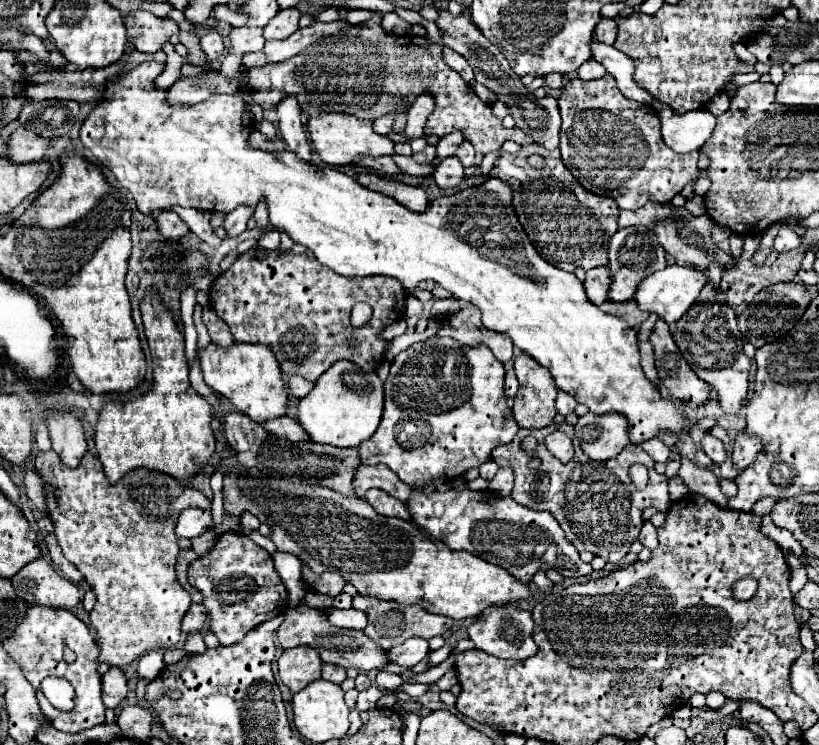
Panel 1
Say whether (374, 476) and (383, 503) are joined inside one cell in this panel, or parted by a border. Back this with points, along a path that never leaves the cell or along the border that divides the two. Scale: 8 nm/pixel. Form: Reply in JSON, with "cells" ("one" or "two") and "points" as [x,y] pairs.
{"cells":"two","points":[[364,498],[364,495],[370,489],[376,488],[407,504]]}

